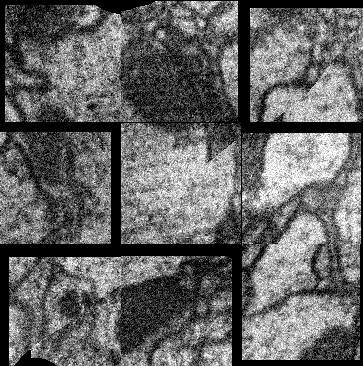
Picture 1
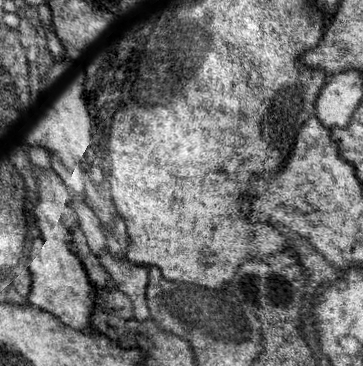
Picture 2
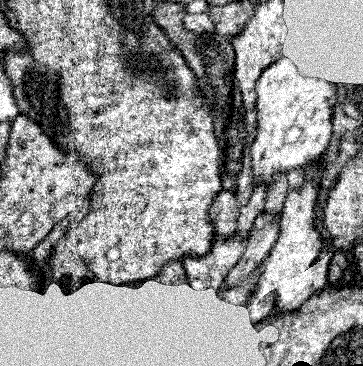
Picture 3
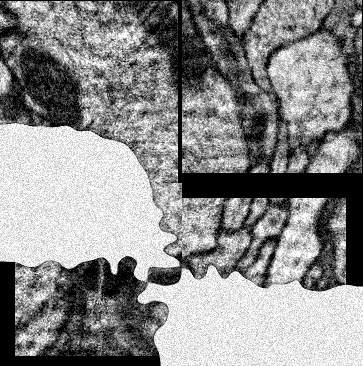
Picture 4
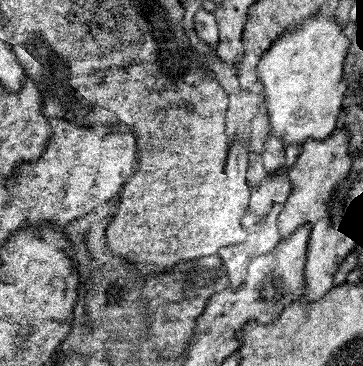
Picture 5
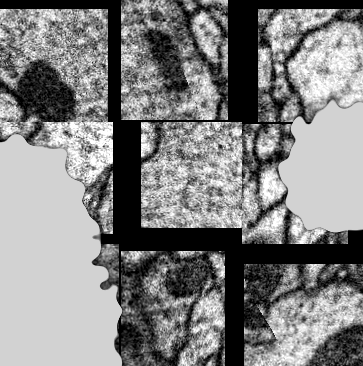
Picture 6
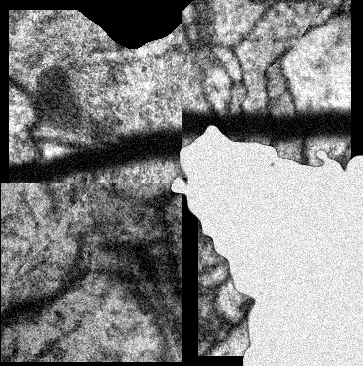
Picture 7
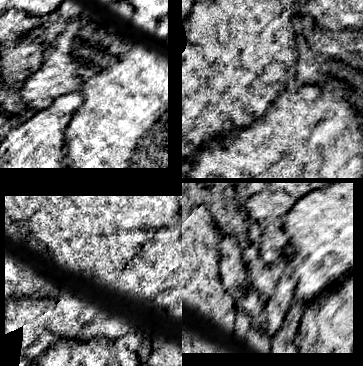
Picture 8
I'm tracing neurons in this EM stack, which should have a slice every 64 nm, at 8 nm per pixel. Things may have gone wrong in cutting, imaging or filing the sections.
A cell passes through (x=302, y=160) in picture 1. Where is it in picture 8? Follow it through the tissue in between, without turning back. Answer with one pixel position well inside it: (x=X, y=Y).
(x=344, y=221)

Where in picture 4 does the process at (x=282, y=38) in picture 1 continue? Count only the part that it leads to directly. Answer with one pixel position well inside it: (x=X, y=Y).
(x=293, y=12)

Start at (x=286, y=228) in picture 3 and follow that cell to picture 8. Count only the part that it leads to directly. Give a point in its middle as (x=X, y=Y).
(x=329, y=330)

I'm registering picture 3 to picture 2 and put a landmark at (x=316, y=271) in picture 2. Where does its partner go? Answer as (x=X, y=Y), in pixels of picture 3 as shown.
(x=37, y=266)

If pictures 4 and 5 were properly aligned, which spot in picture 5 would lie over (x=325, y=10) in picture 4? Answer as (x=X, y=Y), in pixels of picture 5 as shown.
(x=319, y=3)

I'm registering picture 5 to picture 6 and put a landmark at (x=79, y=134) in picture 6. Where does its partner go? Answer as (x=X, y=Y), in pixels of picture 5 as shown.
(x=95, y=141)

